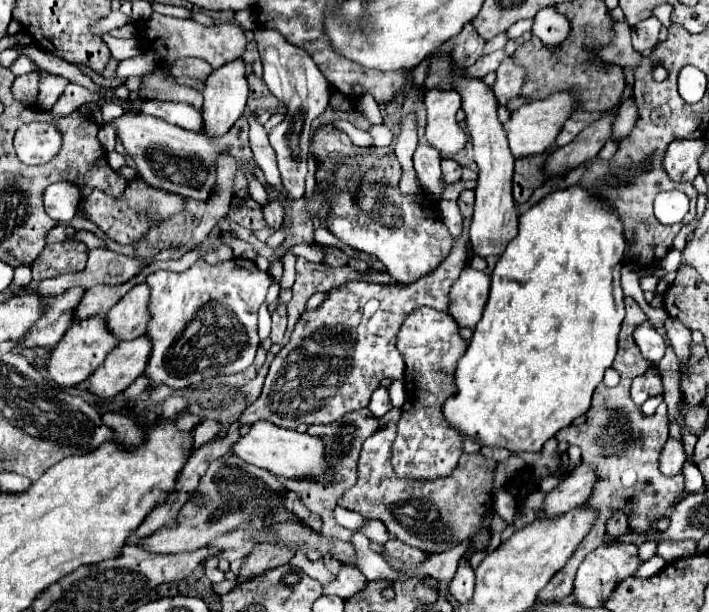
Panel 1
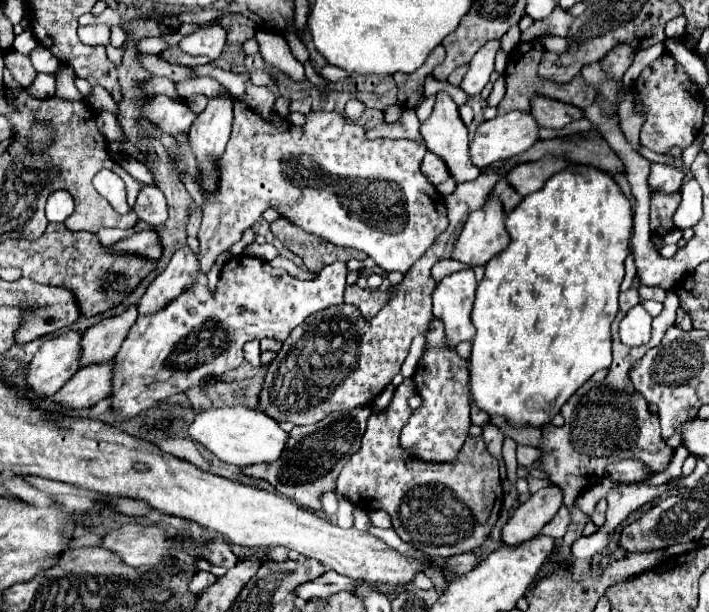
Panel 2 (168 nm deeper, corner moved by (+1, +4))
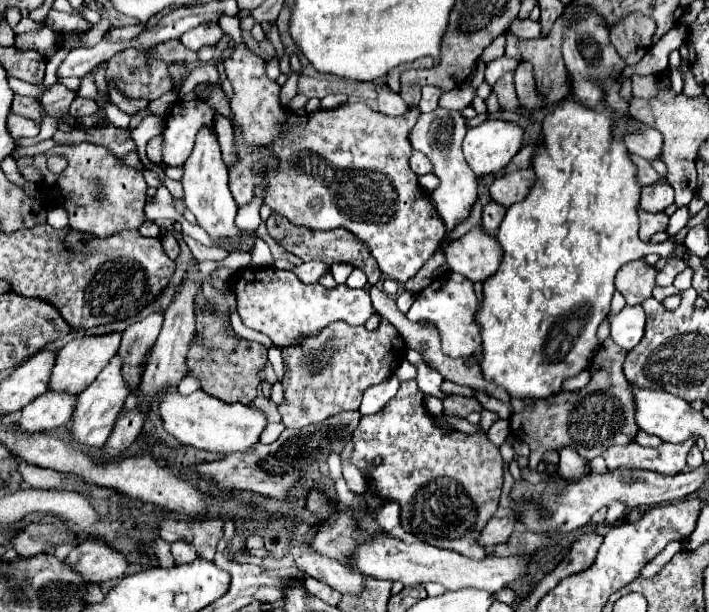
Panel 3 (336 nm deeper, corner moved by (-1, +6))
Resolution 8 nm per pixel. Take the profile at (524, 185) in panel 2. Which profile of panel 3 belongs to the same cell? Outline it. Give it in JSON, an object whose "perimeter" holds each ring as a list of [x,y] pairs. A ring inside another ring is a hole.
{"perimeter":[[[525,168],[525,170],[515,170],[515,172],[509,172],[501,178],[497,178],[491,184],[489,192],[495,202],[509,208],[511,204],[527,198],[533,184],[535,184],[535,172],[531,168]]]}

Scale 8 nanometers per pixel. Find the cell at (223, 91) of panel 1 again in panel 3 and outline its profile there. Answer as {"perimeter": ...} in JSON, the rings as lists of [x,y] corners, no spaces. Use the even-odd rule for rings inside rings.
{"perimeter":[[[203,126],[203,130],[199,130],[193,152],[187,158],[187,162],[183,164],[181,184],[183,184],[183,190],[185,190],[183,200],[185,200],[187,208],[197,218],[197,224],[201,228],[205,228],[213,240],[219,240],[219,238],[235,240],[235,244],[225,244],[225,248],[231,250],[231,252],[233,250],[249,252],[253,248],[255,234],[245,234],[245,232],[235,228],[237,204],[235,204],[235,200],[229,192],[229,186],[227,186],[227,168],[225,168],[225,162],[221,158],[221,146],[219,146],[219,140],[217,140],[217,134],[215,134],[213,128]]]}

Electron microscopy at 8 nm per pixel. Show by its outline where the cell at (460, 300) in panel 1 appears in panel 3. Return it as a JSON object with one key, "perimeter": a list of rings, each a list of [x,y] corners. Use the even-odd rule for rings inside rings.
{"perimeter":[[[447,270],[447,272],[443,272],[443,276],[437,276],[425,290],[419,292],[417,300],[413,302],[413,306],[407,312],[407,318],[411,322],[419,322],[419,320],[433,322],[441,336],[443,354],[449,358],[465,358],[481,346],[479,326],[473,320],[477,304],[479,304],[479,300],[473,292],[473,282],[469,278],[463,278],[457,272]]]}

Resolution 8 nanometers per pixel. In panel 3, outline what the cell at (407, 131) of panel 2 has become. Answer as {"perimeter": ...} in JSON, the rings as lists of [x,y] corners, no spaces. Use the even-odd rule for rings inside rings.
{"perimeter":[[[387,86],[379,88],[377,102],[379,102],[379,112],[385,114],[385,116],[391,116],[391,118],[399,118],[399,116],[403,116],[409,110],[405,100],[399,94],[391,92]]]}

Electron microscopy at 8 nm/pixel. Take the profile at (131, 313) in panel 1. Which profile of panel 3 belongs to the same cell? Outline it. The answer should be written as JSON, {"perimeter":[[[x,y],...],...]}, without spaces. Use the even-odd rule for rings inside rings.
{"perimeter":[[[111,332],[111,334],[103,334],[103,336],[83,336],[83,338],[71,340],[57,354],[57,362],[55,362],[55,368],[51,374],[49,388],[65,390],[65,392],[73,392],[73,394],[83,392],[97,378],[97,374],[109,364],[109,360],[117,354],[119,344],[121,344],[121,332]]]}

